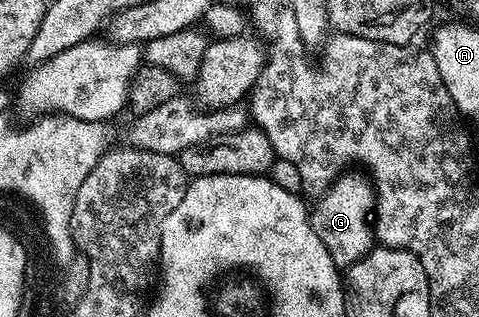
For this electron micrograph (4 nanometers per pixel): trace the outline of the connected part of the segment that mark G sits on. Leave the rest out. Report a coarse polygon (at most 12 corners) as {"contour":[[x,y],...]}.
{"contour":[[359,172],[332,182],[309,223],[345,272],[375,245],[365,217],[372,183]]}

